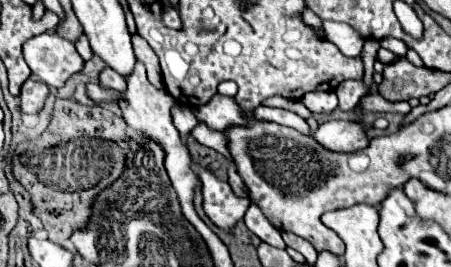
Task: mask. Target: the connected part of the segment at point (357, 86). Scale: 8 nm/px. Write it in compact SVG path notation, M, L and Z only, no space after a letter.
M348 79L348 81L342 81L338 87L336 87L336 95L340 99L340 109L342 111L350 111L358 105L358 101L368 93L368 85L362 81L362 79Z

